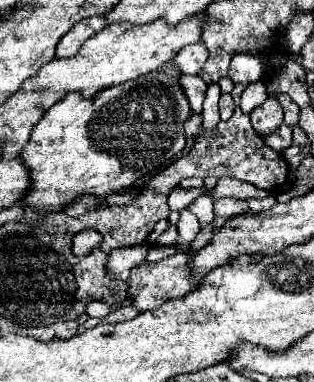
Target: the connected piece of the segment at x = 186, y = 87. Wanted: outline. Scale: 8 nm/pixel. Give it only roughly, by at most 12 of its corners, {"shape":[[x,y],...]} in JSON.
{"shape":[[177,74],[191,110],[201,112],[207,84],[199,76]]}

